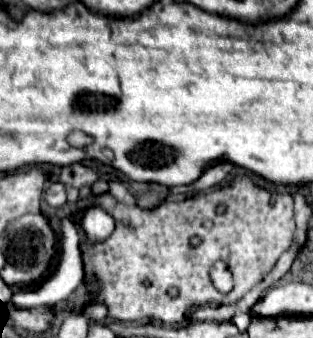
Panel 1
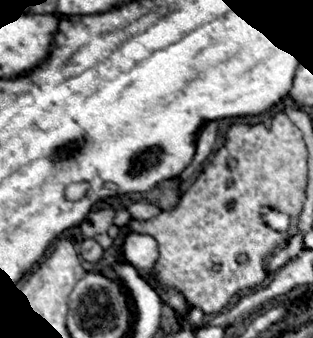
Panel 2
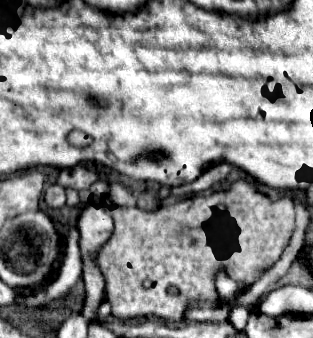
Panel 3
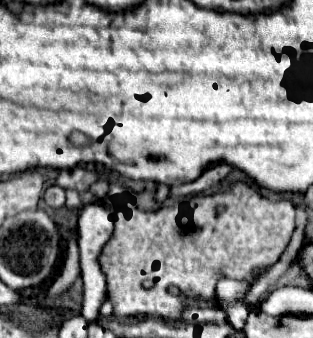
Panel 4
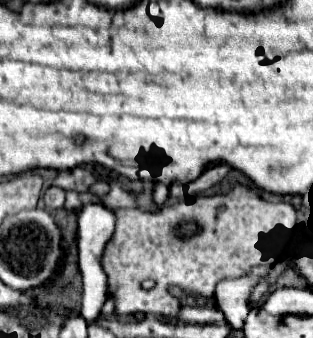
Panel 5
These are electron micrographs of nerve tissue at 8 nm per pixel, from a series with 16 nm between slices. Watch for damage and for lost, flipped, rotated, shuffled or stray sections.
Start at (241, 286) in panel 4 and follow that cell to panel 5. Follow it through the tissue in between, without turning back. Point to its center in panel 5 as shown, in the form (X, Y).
(233, 296)

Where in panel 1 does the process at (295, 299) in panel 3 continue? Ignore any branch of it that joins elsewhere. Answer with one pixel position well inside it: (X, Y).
(290, 299)

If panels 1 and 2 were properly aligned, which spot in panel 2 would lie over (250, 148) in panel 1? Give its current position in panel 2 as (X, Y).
(219, 97)

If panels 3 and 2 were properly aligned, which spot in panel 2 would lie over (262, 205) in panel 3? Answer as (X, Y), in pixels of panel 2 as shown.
(263, 136)

